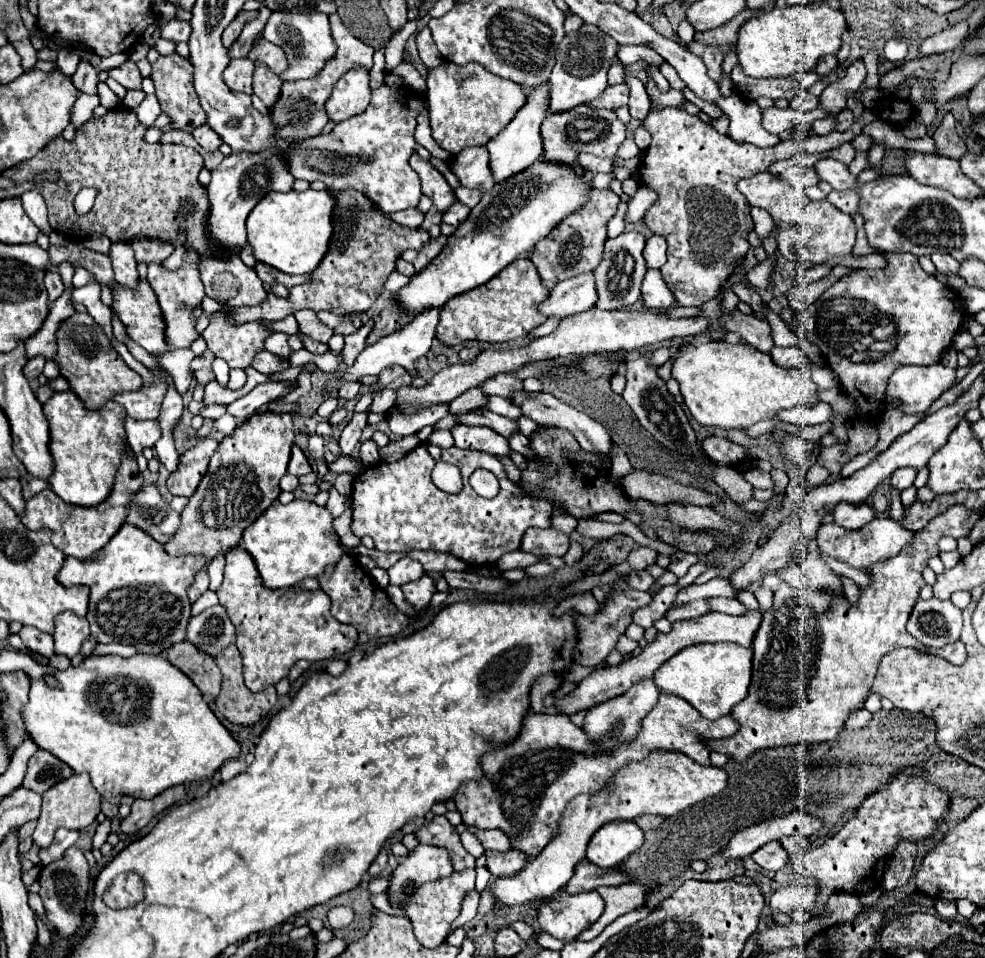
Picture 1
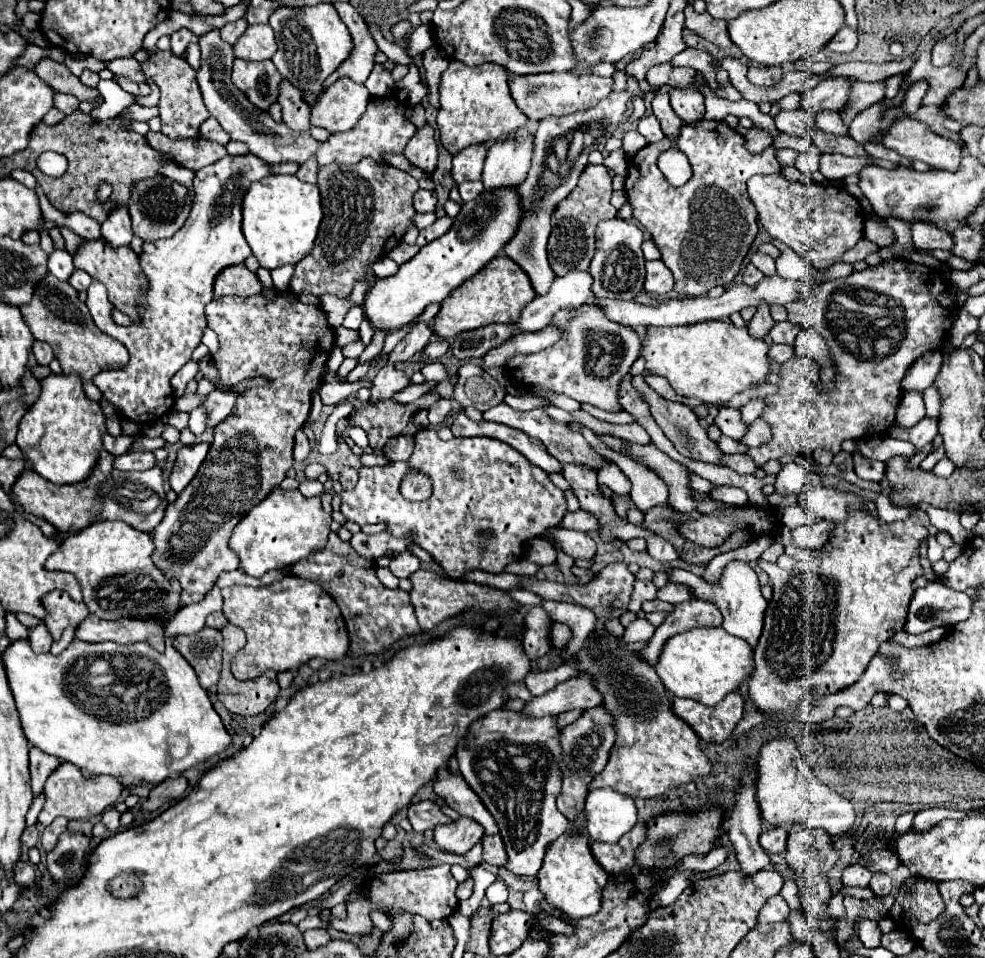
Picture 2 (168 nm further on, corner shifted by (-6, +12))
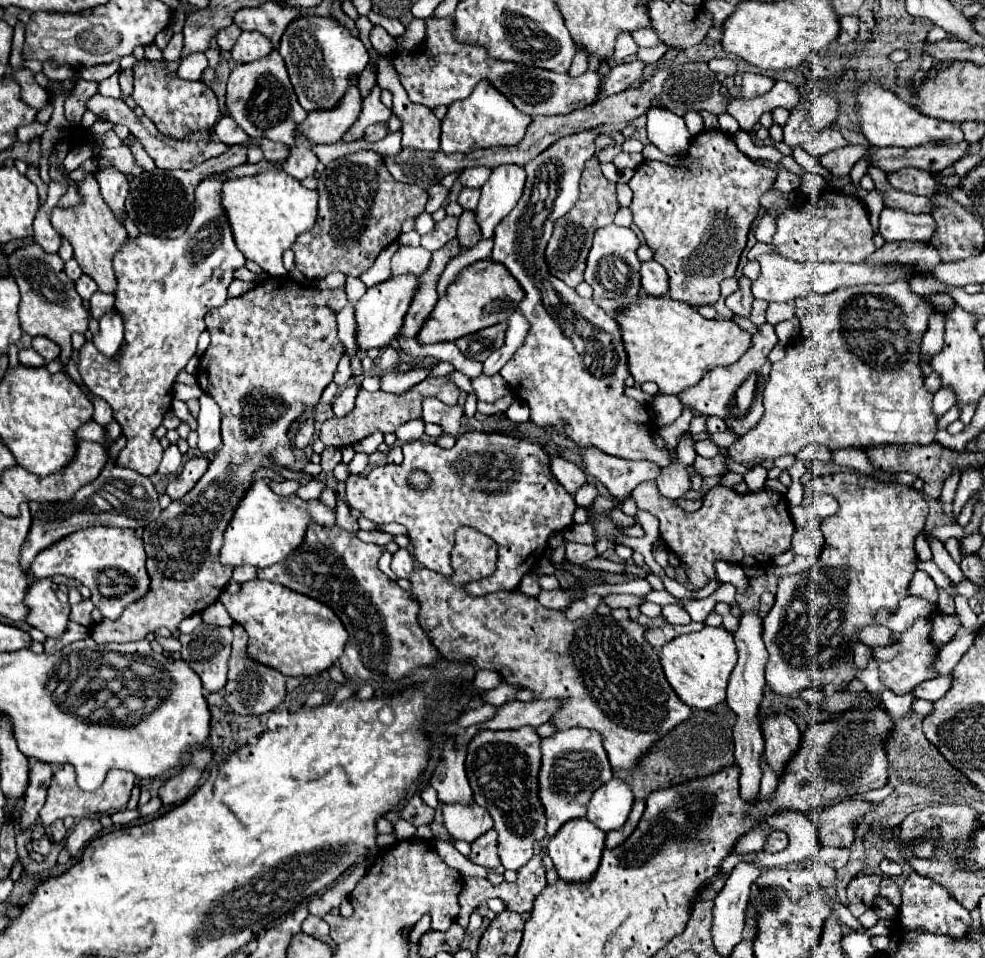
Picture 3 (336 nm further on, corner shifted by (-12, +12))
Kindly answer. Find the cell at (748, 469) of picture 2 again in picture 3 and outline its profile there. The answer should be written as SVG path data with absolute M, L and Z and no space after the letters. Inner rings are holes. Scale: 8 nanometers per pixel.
M696 456L692 468L694 468L694 472L700 474L702 478L708 478L708 476L722 476L722 474L728 474L728 468L724 466L724 460L726 460L726 456L714 456L714 458Z

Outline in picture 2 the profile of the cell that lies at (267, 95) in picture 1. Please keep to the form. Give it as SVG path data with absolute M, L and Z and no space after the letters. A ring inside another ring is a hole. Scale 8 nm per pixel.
M282 80L278 88L280 88L278 104L282 106L282 120L296 132L304 132L306 128L310 128L310 106L304 102L302 92L298 92L298 88L292 88L292 84L286 80Z

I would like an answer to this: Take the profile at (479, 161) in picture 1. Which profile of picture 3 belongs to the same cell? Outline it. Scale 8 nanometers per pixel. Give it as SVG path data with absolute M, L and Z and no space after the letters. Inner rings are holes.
M468 168L462 172L460 182L464 188L482 188L488 176L490 176L488 168Z

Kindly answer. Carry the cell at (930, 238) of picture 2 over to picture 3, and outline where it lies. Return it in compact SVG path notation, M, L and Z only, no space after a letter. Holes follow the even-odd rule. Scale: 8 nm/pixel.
M884 208L880 214L880 234L884 236L886 242L896 242L896 240L928 242L934 230L936 222L932 214L912 214L892 208Z

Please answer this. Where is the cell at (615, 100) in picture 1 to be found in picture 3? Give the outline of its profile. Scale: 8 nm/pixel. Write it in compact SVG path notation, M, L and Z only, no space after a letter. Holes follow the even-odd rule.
M454 16L448 18L426 18L426 36L418 50L412 54L400 56L394 54L392 62L396 74L408 92L408 98L414 104L424 104L428 108L436 108L440 104L448 106L454 100L464 100L476 82L488 80L498 92L502 92L520 112L528 116L556 116L570 114L576 108L590 106L600 92L600 74L596 70L588 70L578 78L568 74L556 74L542 68L520 66L516 62L492 60L488 50L480 44L458 44L456 36L452 36Z

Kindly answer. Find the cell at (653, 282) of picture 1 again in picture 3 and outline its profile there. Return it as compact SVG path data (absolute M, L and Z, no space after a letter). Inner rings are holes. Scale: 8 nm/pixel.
M654 260L642 262L642 266L640 266L640 286L646 294L666 296L666 292L668 292L668 274L664 274L664 268Z

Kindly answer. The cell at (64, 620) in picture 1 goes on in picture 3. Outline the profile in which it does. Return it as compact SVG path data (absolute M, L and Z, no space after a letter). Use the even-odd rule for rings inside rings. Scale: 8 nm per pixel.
M36 578L28 586L24 602L28 606L26 622L32 628L42 630L46 636L62 636L62 632L66 630L66 624L70 620L68 618L70 606L62 604L56 598L50 578L44 578L44 580Z

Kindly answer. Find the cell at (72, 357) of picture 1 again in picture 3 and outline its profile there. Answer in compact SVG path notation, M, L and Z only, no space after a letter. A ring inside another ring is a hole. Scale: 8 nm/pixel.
M36 242L18 246L10 256L12 276L20 288L20 308L18 318L22 330L30 336L46 336L54 340L60 348L60 360L66 364L72 354L70 336L72 332L86 332L88 330L88 310L82 306L82 298L76 292L74 282L64 272L64 262L58 254L44 252Z

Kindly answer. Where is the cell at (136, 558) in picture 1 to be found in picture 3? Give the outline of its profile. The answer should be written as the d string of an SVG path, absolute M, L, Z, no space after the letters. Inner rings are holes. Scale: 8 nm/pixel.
M90 526L62 540L54 542L42 550L30 566L36 578L48 578L52 574L64 574L76 578L82 586L92 592L92 602L104 618L118 620L126 604L142 598L148 592L148 572L146 572L146 554L142 540L130 528L112 528L112 526Z

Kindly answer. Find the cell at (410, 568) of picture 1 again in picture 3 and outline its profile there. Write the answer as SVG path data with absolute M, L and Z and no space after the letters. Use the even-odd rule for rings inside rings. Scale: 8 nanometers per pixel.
M400 548L400 550L396 550L396 552L392 554L390 568L392 568L392 572L394 572L398 578L410 578L410 576L412 576L412 570L414 570L412 566L414 566L414 560L412 560L412 556L408 554L408 550Z

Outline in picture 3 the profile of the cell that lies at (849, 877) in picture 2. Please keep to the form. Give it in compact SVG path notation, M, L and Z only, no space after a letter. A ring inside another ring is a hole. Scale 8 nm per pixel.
M862 874L854 878L847 887L848 908L854 918L861 916L866 910L874 906L874 898L878 896L882 876L868 876Z

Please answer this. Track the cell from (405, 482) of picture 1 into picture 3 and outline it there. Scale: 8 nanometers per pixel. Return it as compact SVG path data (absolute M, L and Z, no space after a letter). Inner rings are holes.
M464 432L450 450L416 440L404 444L402 464L376 466L368 476L350 474L346 500L350 508L360 510L364 518L376 524L404 524L410 530L414 560L446 578L452 576L450 550L456 530L470 526L486 534L498 546L496 572L464 586L464 592L472 596L510 592L518 588L524 574L536 568L540 554L546 552L548 538L572 524L576 510L574 498L548 472L548 456L544 444L498 432ZM414 470L430 474L430 494L416 494L410 486L408 480Z

